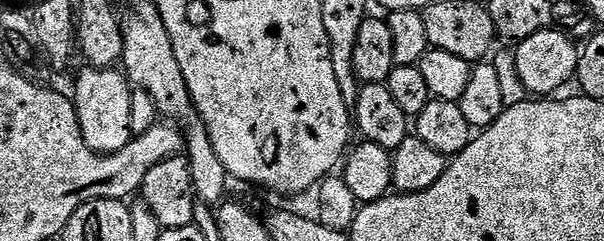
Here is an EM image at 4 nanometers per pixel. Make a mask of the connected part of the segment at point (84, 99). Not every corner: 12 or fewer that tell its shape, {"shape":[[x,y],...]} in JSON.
{"shape":[[82,68],[71,100],[89,149],[134,136],[124,72]]}

